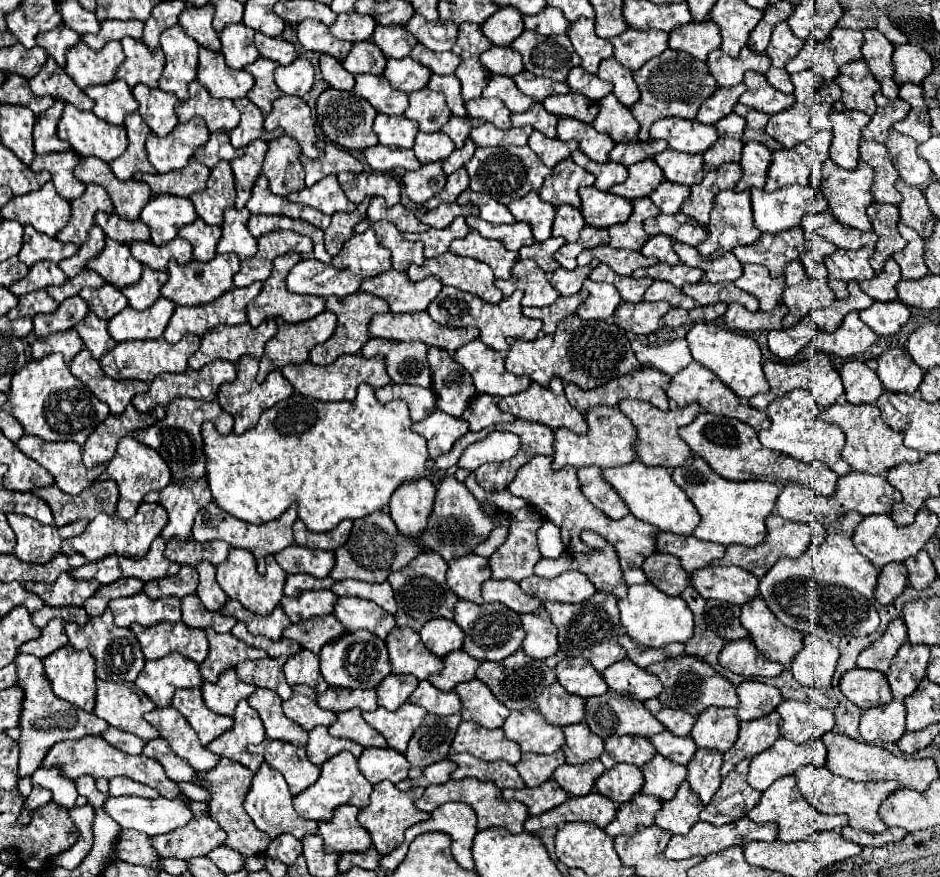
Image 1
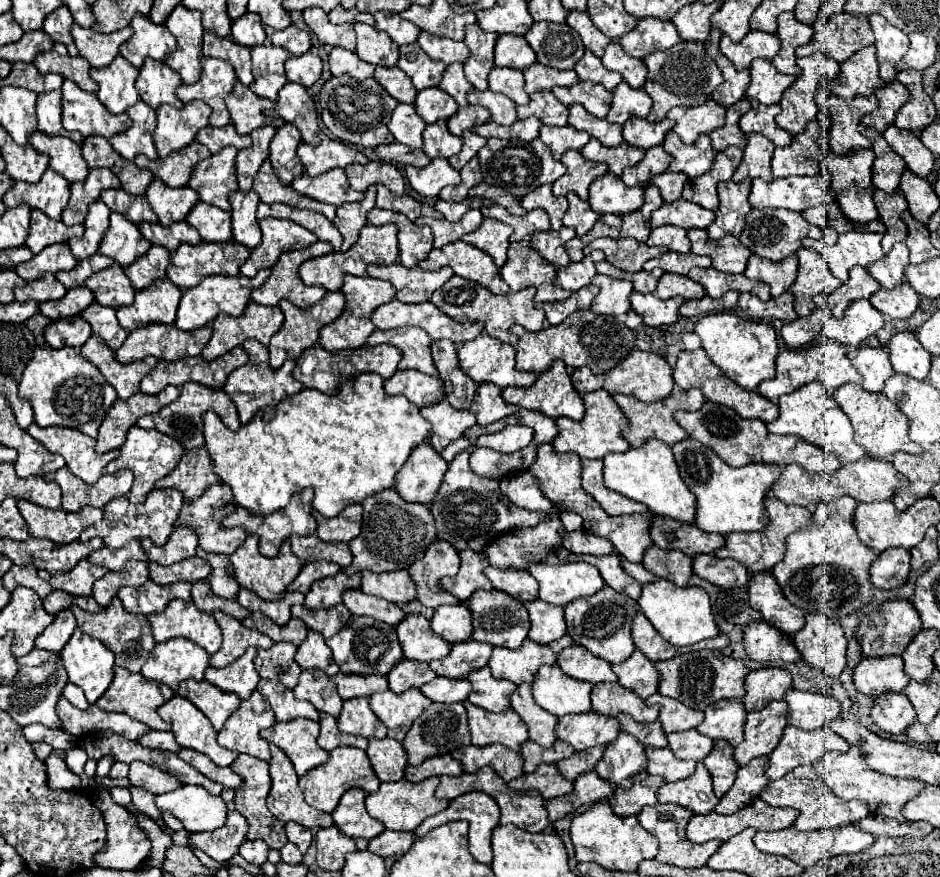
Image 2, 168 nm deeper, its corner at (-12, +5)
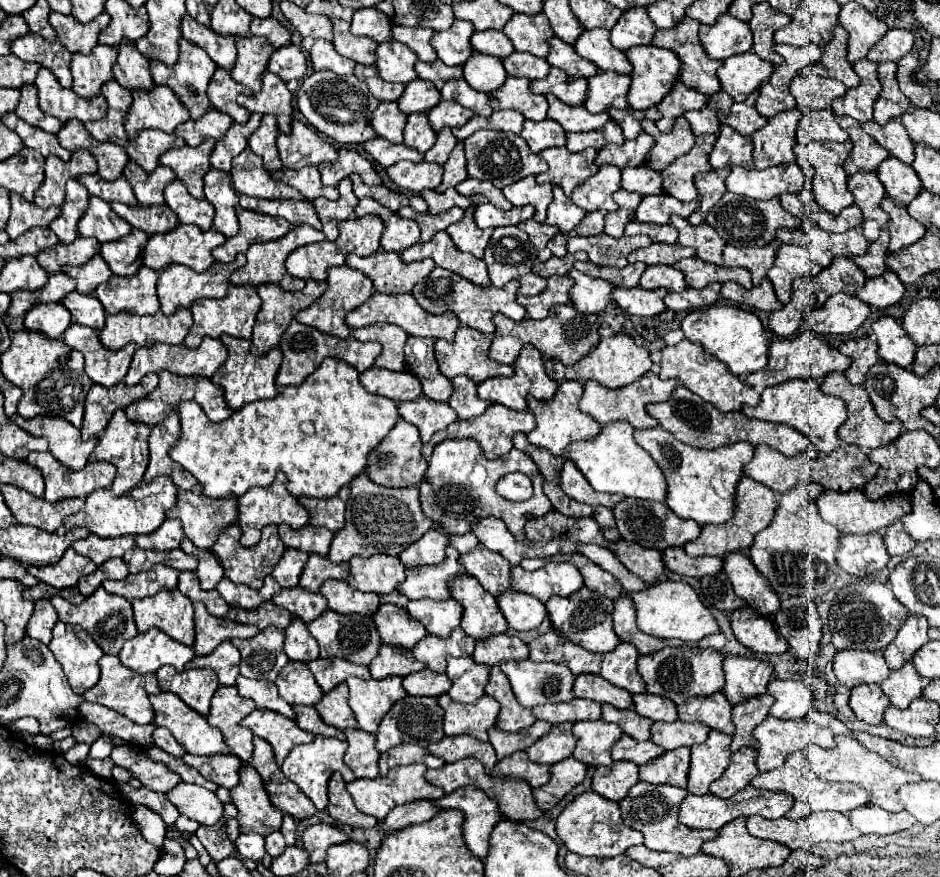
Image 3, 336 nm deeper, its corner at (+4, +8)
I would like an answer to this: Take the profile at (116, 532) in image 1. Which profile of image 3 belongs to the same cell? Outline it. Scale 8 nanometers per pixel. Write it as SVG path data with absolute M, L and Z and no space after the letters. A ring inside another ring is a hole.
M156 477L150 485L144 487L144 491L130 491L126 495L112 495L110 489L98 489L92 491L86 497L84 509L64 519L63 526L66 531L76 527L85 527L90 533L100 537L122 537L122 535L142 535L152 533L160 523L166 519L166 511L176 505L178 489L168 477Z

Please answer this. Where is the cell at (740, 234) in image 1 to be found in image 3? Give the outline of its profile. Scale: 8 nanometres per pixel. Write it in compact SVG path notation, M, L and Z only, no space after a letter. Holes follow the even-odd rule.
M722 167L722 169L712 169L708 173L696 175L694 183L696 183L696 189L698 189L698 195L700 195L700 207L696 209L696 213L692 213L688 217L688 221L692 225L704 223L708 211L722 199L722 195L726 193L724 181L726 181L728 173L730 173L730 167Z

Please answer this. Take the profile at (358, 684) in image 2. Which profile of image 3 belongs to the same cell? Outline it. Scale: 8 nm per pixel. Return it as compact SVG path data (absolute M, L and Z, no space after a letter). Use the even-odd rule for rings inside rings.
M318 657L314 661L308 663L316 683L322 687L322 691L330 691L332 687L336 687L336 683L342 683L346 677L354 675L354 677L370 677L368 667L362 665L354 665L346 659L332 659L332 657Z

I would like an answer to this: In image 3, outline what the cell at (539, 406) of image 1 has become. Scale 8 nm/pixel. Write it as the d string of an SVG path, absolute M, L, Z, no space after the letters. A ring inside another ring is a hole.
M526 345L518 359L514 361L514 375L512 377L492 377L492 379L486 379L478 385L478 397L480 399L486 399L486 401L492 401L492 403L500 403L504 407L510 407L510 409L518 409L518 411L524 411L528 405L526 405L526 397L532 395L532 397L538 397L538 399L548 399L556 393L556 387L558 383L552 381L546 371L544 371L544 361L542 361L542 353L534 347L534 345Z

